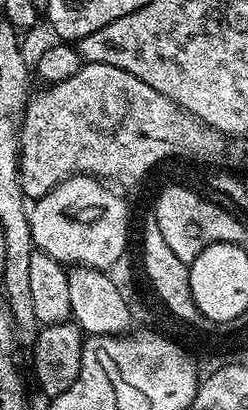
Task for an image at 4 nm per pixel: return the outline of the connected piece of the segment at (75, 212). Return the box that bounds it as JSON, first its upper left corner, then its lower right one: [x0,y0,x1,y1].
[30,176,127,270]

